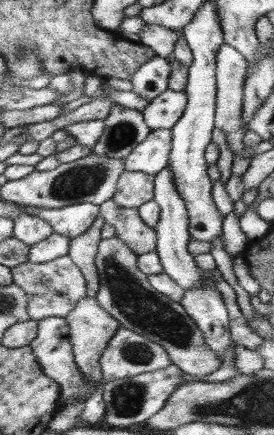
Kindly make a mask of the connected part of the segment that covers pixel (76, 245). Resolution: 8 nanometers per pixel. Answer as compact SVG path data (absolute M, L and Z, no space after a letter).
M98 217L83 233L70 239L69 258L79 267L86 280L86 296L96 298L100 280L95 264L98 244L101 238L101 227L104 220Z

